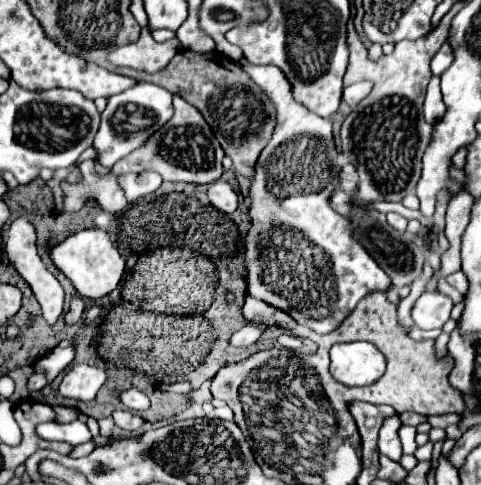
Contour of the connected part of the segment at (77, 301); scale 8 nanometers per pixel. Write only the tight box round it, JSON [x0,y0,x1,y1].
[65,296,83,326]

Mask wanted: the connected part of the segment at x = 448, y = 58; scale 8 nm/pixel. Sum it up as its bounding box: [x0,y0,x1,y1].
[431,42,453,76]

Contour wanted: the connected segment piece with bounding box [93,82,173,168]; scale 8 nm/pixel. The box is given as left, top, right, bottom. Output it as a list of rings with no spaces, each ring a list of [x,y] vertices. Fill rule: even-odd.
[[[143,84],[123,90],[109,98],[107,108],[101,114],[101,126],[95,134],[93,146],[99,150],[99,162],[107,168],[111,168],[119,158],[127,156],[135,148],[139,148],[159,126],[163,126],[171,114],[173,114],[173,94],[157,84]]]

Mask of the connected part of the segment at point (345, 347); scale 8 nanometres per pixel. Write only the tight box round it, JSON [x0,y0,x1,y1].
[331,342,385,388]

